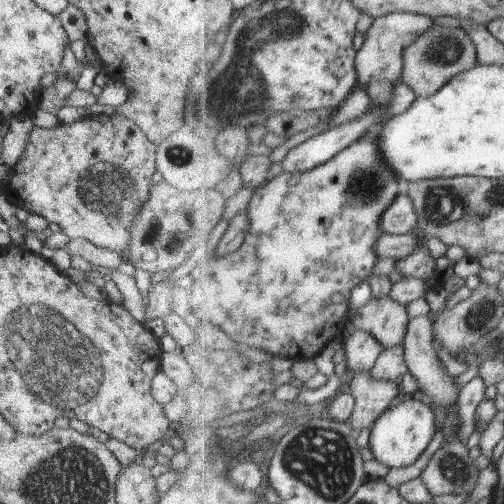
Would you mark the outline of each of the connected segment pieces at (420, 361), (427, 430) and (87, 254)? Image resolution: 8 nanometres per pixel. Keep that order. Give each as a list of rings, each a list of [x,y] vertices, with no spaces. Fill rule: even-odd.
[[[429,316],[410,318],[406,337],[404,338],[406,361],[409,373],[417,380],[418,389],[430,398],[433,404],[451,408],[458,402],[462,386],[455,386],[454,378],[447,375],[446,370],[443,370],[444,365],[439,357],[435,355],[435,350],[433,350],[433,334],[433,320]]]
[[[402,396],[383,413],[371,428],[369,446],[373,457],[390,468],[403,468],[417,462],[423,450],[429,448],[436,431],[436,416],[433,409],[421,400]]]
[[[71,239],[65,246],[69,256],[77,255],[84,258],[90,265],[102,266],[116,270],[117,266],[126,261],[123,254],[117,251],[96,247],[92,242],[83,239]]]

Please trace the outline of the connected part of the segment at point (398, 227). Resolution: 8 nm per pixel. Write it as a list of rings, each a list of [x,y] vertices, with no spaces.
[[[407,189],[399,194],[394,204],[384,213],[382,227],[384,232],[398,235],[406,235],[420,229],[418,214]]]

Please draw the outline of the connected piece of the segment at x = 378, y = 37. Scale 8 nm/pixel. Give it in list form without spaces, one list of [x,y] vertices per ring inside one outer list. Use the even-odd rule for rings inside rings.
[[[399,11],[375,18],[367,30],[366,38],[356,58],[357,87],[368,94],[371,102],[387,111],[387,116],[393,98],[393,88],[396,88],[393,84],[401,82],[404,77],[404,53],[421,38],[422,34],[435,26],[437,25],[433,17]]]

